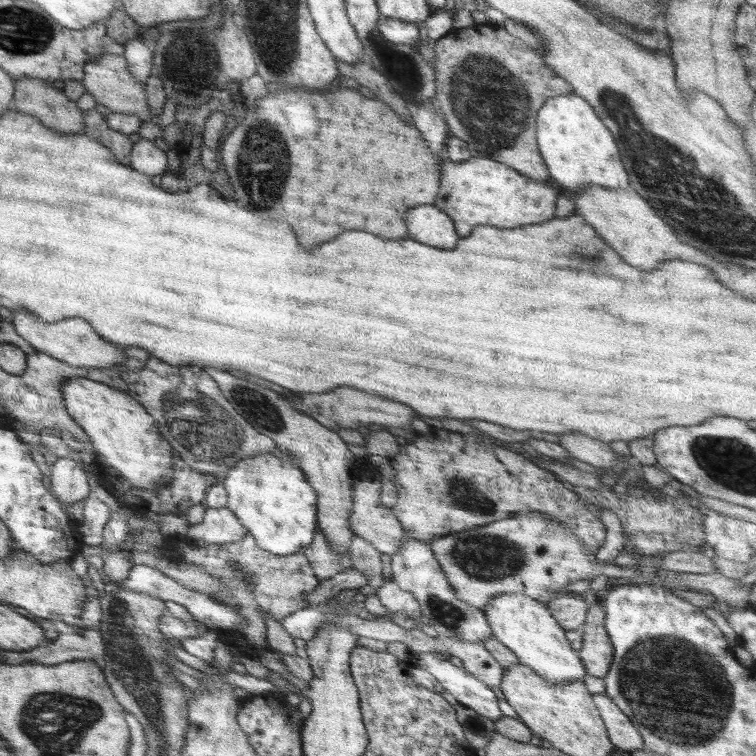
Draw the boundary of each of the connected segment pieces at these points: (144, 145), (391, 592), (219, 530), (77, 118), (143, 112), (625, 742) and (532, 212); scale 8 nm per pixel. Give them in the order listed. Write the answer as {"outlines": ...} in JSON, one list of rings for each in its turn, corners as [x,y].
{"outlines":[[[[141,139],[133,144],[130,167],[153,177],[162,176],[169,165],[166,153],[154,145],[154,140]]],[[[393,578],[386,579],[385,583],[377,590],[376,595],[388,612],[386,616],[405,614],[411,616],[417,623],[422,620],[419,602],[415,596],[398,588]]],[[[227,507],[206,508],[203,522],[190,526],[187,537],[194,545],[226,544],[238,542],[248,533],[248,529]]],[[[39,78],[14,79],[15,94],[12,108],[35,116],[48,128],[59,133],[82,133],[84,119],[76,102],[70,100],[60,86],[48,84]]],[[[103,54],[100,58],[88,61],[84,65],[83,85],[86,92],[94,96],[95,101],[109,108],[113,113],[131,114],[145,122],[157,121],[159,116],[153,116],[147,103],[145,85],[129,70],[127,60],[123,55]]],[[[605,692],[592,694],[592,700],[604,721],[608,738],[617,750],[630,753],[644,749],[643,738],[639,730],[636,730],[630,719]]],[[[478,156],[462,164],[442,164],[442,186],[433,205],[454,221],[456,232],[461,238],[482,225],[512,229],[546,222],[555,217],[558,197],[558,191],[549,183],[528,180],[510,166]]]]}

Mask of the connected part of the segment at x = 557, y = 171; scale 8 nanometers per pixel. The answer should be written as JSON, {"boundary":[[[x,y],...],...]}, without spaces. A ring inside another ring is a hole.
{"boundary":[[[573,92],[544,102],[536,118],[535,137],[540,155],[552,180],[572,192],[580,192],[588,185],[626,189],[628,173],[618,154],[619,148],[610,130],[594,112],[589,102]]]}

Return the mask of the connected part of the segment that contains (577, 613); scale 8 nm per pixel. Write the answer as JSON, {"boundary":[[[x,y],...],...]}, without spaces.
{"boundary":[[[563,591],[558,598],[548,602],[547,607],[549,608],[550,614],[556,619],[556,622],[559,622],[559,625],[563,626],[567,631],[582,629],[589,604],[584,601],[583,594]]]}

